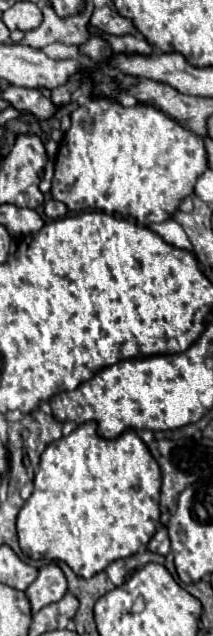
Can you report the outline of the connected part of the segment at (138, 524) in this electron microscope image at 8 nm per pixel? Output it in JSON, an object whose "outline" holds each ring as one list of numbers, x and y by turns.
{"outline":[[93,420,79,424,69,436,45,448,35,472,35,490,17,516,17,534,23,554,33,560,63,560,81,578,91,578,103,572,111,562,133,556,139,546,151,540,159,524,161,470,149,448,135,430,107,440,95,432,95,426]]}

